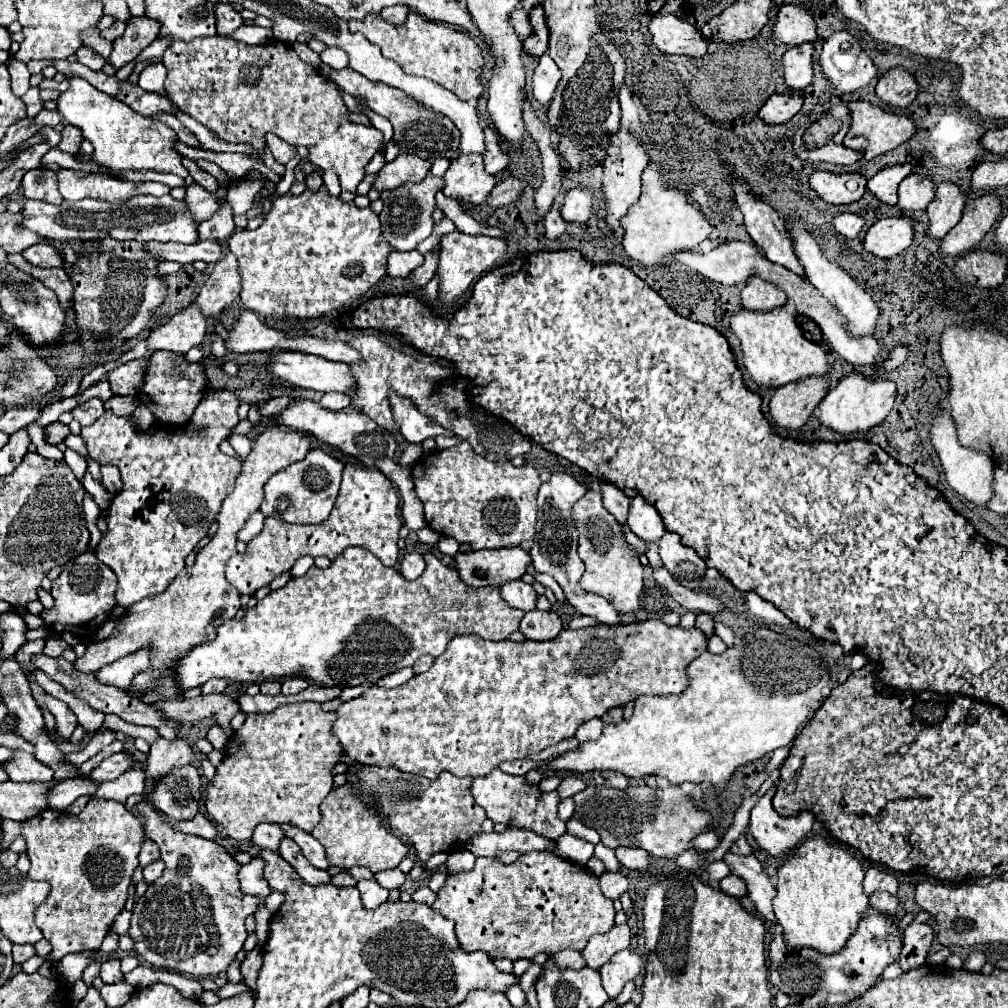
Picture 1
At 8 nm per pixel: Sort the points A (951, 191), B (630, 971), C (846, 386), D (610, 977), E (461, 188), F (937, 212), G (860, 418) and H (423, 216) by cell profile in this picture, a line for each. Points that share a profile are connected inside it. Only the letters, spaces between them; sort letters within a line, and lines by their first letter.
A F
B D
C G
E
H

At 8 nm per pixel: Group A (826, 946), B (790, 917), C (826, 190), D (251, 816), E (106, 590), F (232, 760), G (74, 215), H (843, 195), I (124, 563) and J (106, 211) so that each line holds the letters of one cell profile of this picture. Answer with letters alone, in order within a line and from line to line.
A B
C H
D F
E
G J
I

